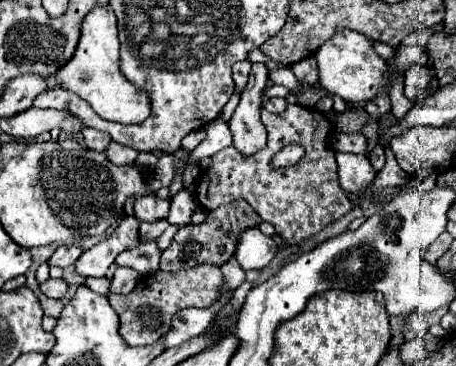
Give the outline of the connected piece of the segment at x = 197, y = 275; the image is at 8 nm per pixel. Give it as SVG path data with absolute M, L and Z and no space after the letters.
M198 265L188 271L146 275L138 281L136 289L128 295L108 295L110 305L120 317L120 335L128 345L150 345L156 343L168 329L174 313L186 307L208 307L220 297L222 273L216 265Z

